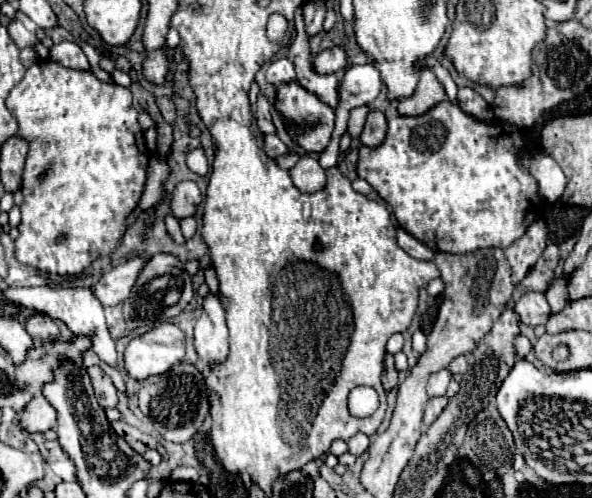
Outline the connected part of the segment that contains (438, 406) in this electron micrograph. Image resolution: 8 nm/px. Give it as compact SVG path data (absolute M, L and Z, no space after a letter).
M433 397L433 399L429 399L427 405L425 405L423 423L431 425L439 417L439 413L445 409L445 405L447 405L447 397Z

